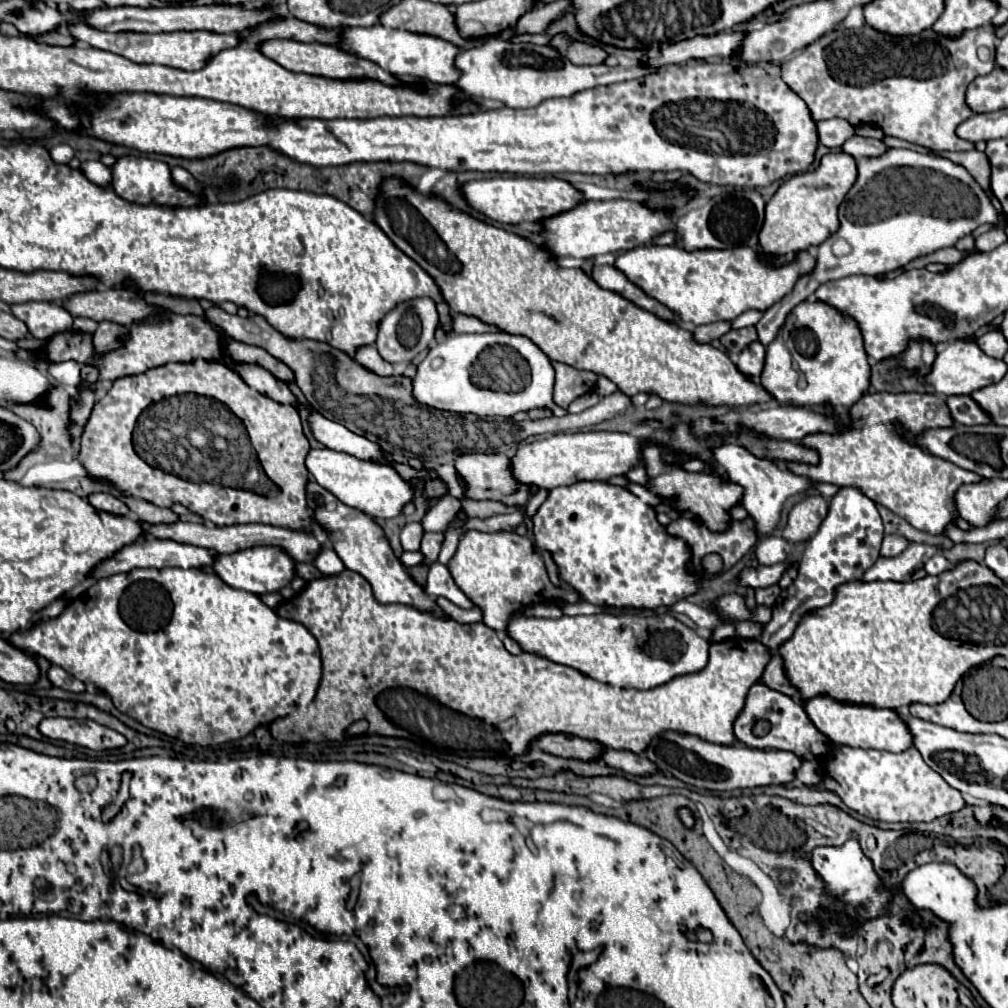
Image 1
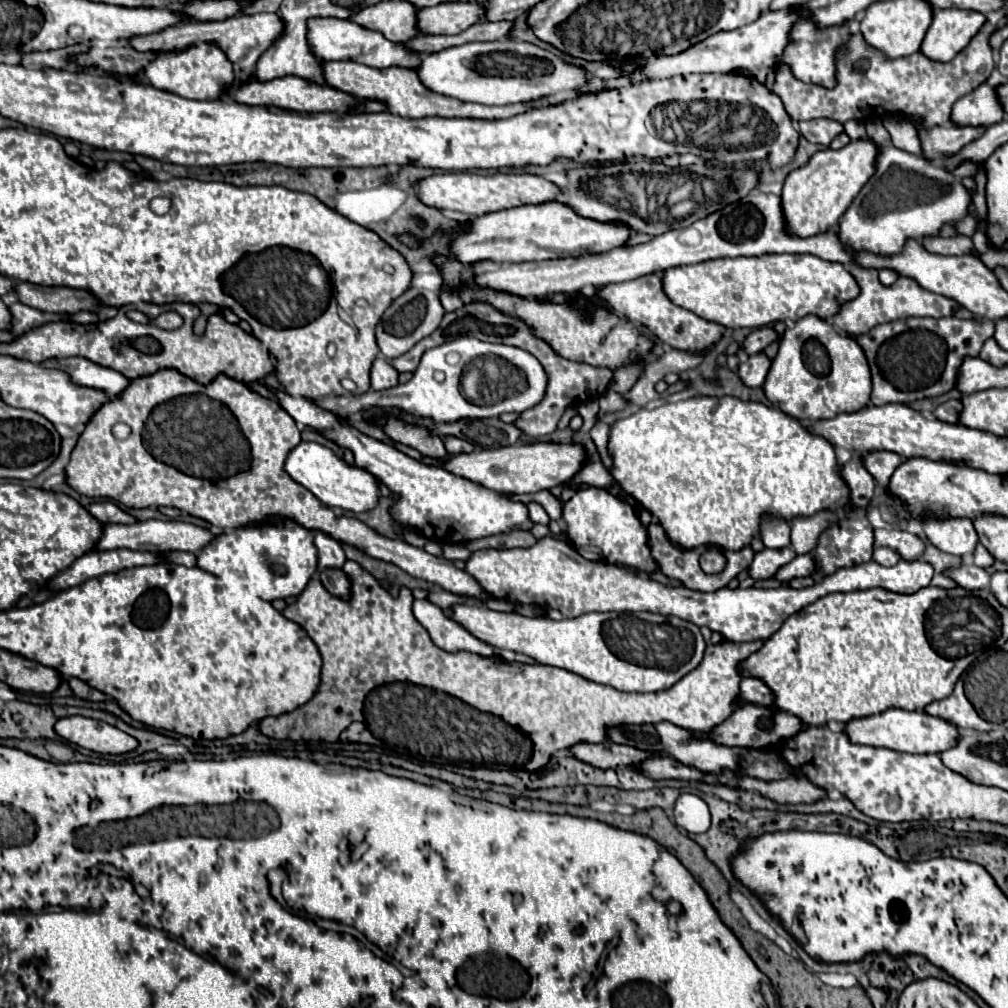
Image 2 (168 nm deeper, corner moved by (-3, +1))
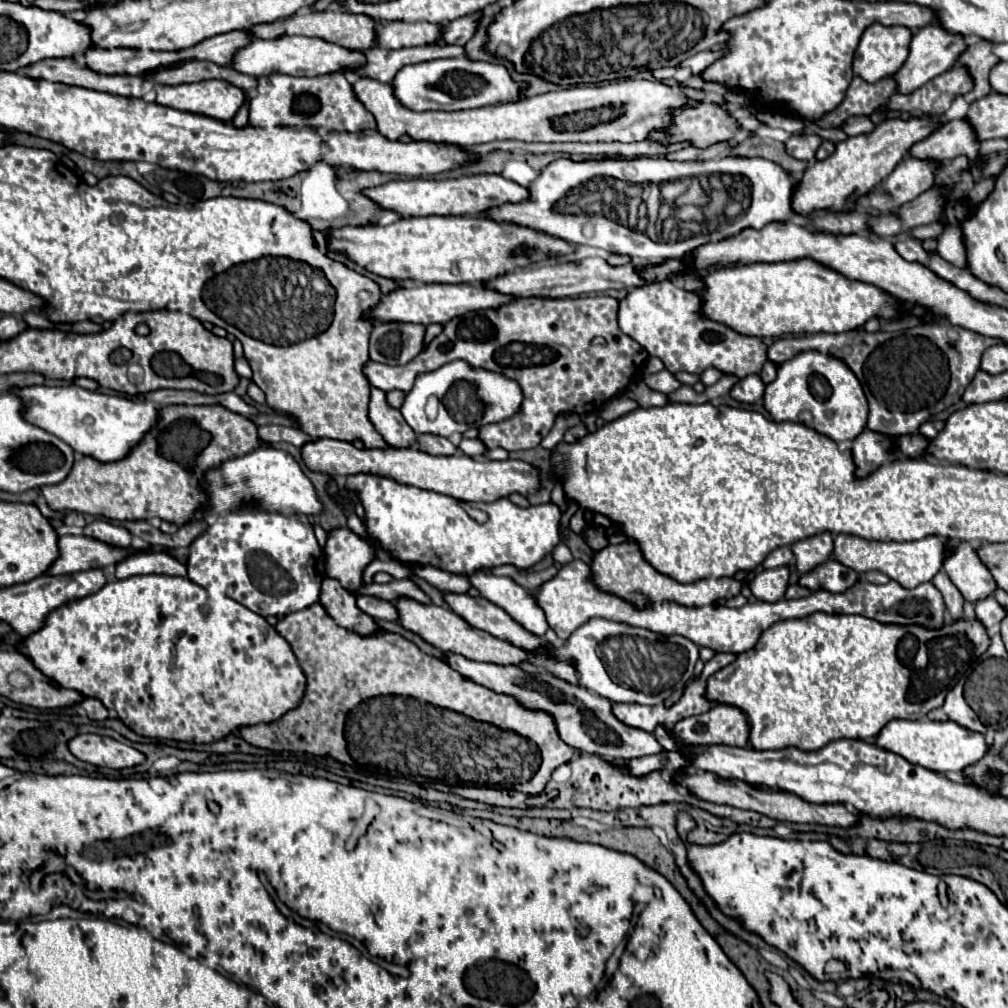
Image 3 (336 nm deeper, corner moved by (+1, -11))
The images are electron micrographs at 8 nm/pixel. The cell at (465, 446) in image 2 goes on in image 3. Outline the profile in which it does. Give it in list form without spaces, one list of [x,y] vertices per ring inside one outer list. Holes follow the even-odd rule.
[[[422,434],[418,438],[418,444],[424,452],[428,452],[432,456],[454,456],[458,452],[458,448],[448,438],[440,438],[440,436]]]

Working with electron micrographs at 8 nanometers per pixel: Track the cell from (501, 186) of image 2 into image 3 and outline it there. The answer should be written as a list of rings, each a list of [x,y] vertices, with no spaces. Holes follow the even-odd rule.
[[[480,174],[480,176],[462,176],[462,178],[446,178],[446,180],[392,180],[388,184],[368,188],[366,196],[370,196],[384,210],[394,210],[402,218],[410,216],[478,216],[488,212],[490,208],[498,208],[502,204],[518,204],[530,198],[530,192],[502,176],[496,174]]]

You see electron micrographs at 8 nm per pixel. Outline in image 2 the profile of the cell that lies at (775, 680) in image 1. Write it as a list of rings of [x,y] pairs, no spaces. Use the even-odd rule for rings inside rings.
[[[742,678],[738,704],[756,704],[756,706],[770,706],[774,700],[770,688],[756,678]]]

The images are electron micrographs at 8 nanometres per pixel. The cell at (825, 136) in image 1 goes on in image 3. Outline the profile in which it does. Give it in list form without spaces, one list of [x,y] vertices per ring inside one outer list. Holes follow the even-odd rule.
[[[794,134],[786,142],[786,152],[798,160],[810,162],[810,160],[814,160],[820,144],[822,144],[822,138],[818,134]]]

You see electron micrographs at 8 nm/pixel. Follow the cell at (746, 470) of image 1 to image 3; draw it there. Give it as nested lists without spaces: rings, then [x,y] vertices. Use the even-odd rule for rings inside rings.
[[[780,546],[780,548],[772,550],[772,552],[764,558],[762,566],[764,566],[764,568],[778,568],[778,566],[786,566],[786,564],[790,564],[790,562],[792,562],[792,558],[794,558],[794,554],[792,554],[790,546]]]

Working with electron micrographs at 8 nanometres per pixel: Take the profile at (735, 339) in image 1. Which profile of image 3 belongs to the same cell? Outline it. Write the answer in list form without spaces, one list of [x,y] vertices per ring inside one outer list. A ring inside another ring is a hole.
[[[938,322],[900,332],[854,330],[842,334],[814,334],[806,338],[780,338],[768,346],[768,360],[782,364],[802,350],[818,350],[842,358],[866,390],[870,404],[868,428],[880,434],[910,434],[916,432],[922,422],[962,398],[966,386],[980,368],[984,350],[1000,342],[1002,340],[998,338],[988,338],[960,326]]]

